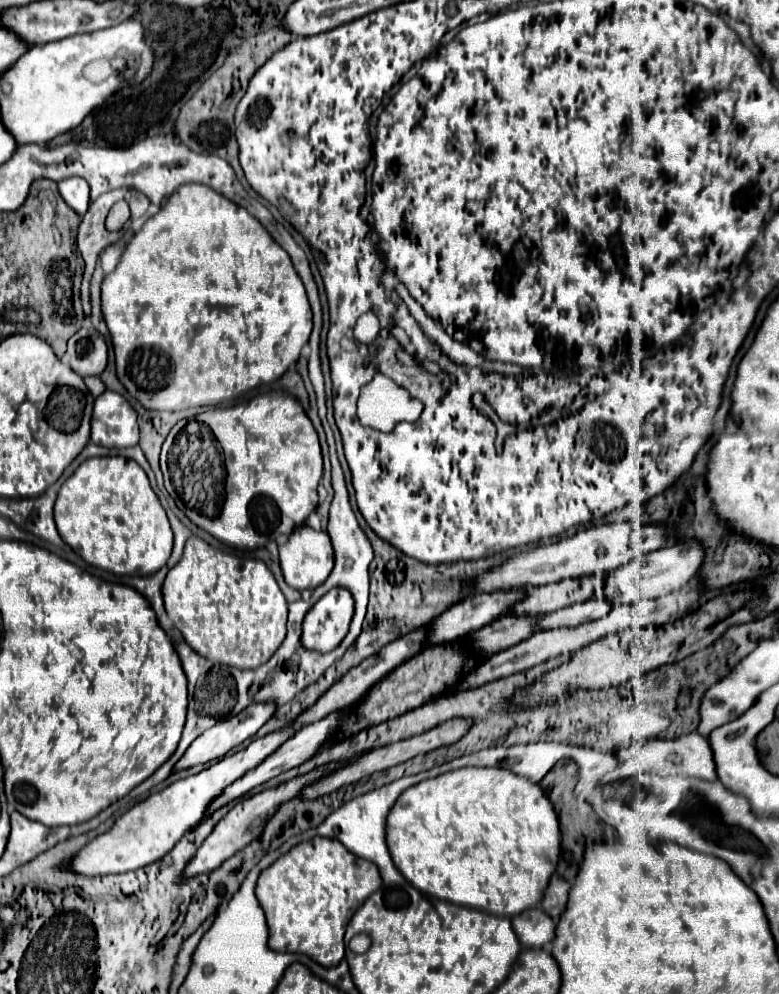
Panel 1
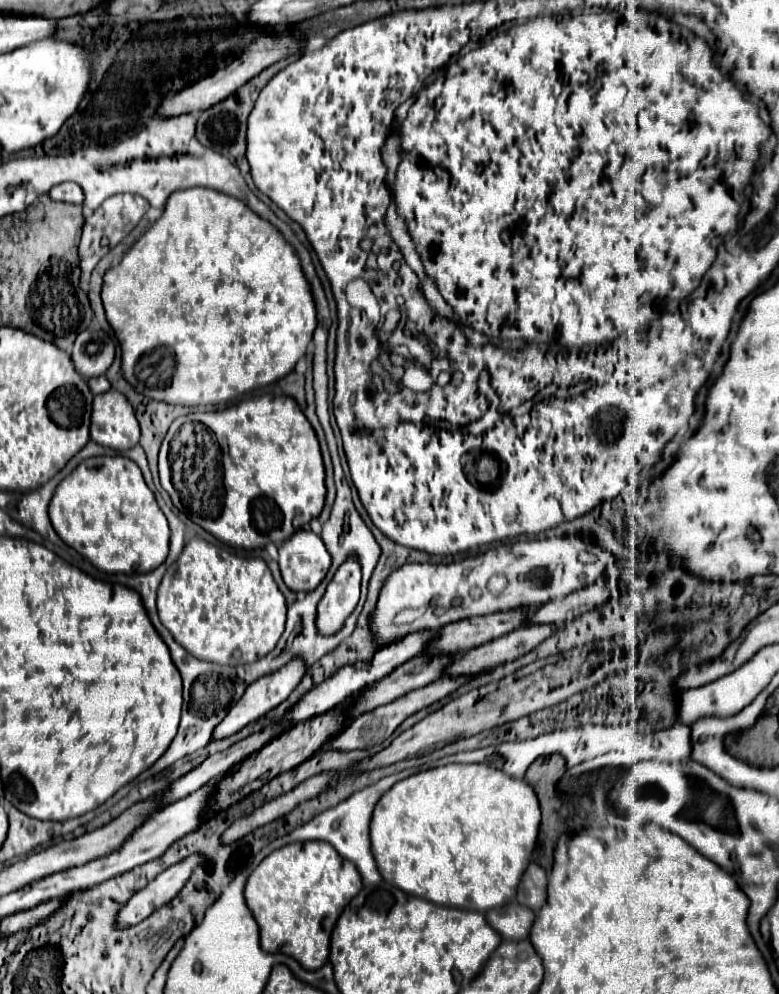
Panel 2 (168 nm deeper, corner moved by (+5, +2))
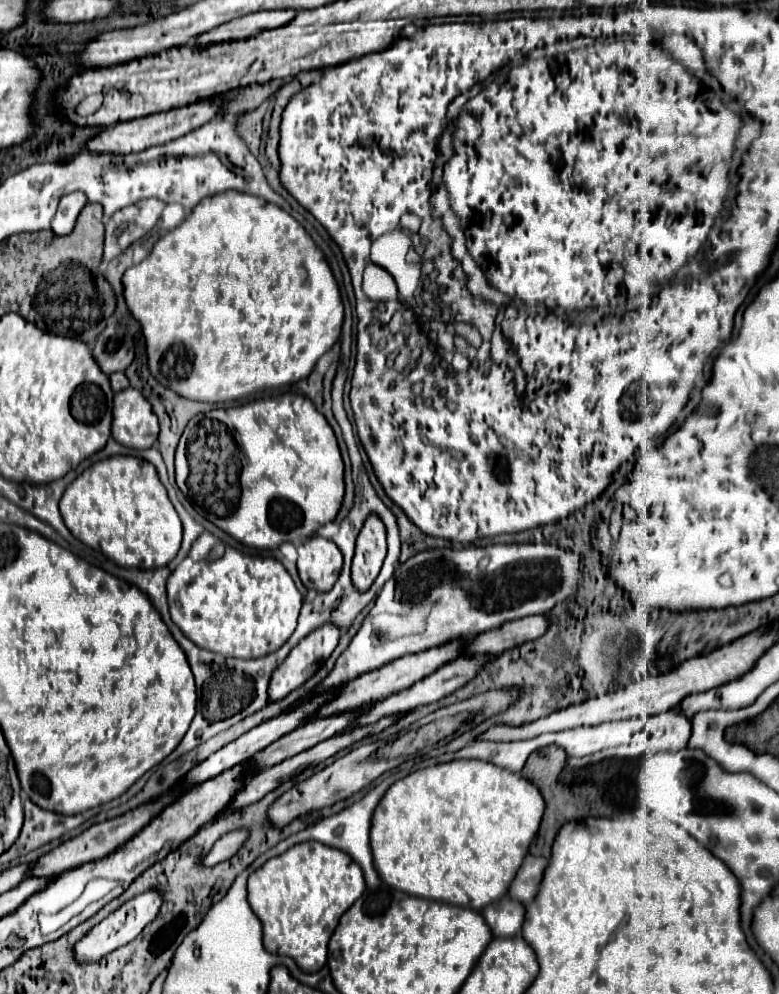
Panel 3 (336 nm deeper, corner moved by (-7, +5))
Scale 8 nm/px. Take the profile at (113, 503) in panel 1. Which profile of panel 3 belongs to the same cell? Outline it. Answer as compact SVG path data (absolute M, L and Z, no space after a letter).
M114 455L90 465L66 487L60 513L76 539L100 549L122 567L164 567L180 549L182 523L178 513L154 467L140 457Z

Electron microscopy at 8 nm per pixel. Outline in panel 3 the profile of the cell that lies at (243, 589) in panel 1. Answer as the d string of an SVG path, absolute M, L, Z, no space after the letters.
M204 531L186 559L172 571L166 591L172 621L198 647L224 657L254 659L280 649L296 629L302 595L284 565L268 557L252 557L224 545L220 559L208 561L216 537Z

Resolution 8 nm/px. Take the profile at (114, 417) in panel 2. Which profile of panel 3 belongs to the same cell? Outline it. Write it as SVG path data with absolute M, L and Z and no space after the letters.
M134 387L114 395L112 437L132 449L150 449L158 441L158 417L148 399Z

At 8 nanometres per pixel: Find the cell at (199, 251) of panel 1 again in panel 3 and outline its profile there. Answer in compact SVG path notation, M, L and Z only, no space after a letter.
M226 191L222 195L204 199L192 213L190 217L170 233L166 233L150 251L150 255L130 267L126 271L124 279L124 297L128 303L130 313L134 319L142 325L142 333L146 337L146 353L148 353L148 367L152 375L164 385L176 391L178 395L194 401L208 401L208 403L220 403L220 401L230 401L230 399L240 399L244 395L270 389L270 387L282 387L296 383L300 379L306 379L316 361L336 343L340 337L340 327L344 321L344 305L340 299L340 289L338 283L332 275L332 269L324 257L324 253L316 247L316 243L310 239L310 235L304 231L304 227L288 215L284 209L278 205L262 199L262 197L252 197L248 193L238 193L238 191Z

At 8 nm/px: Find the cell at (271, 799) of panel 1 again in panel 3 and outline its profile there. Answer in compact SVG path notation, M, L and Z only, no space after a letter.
M146 891L134 899L130 899L128 903L124 903L120 909L116 909L110 917L106 917L102 923L98 923L96 927L92 927L72 949L74 953L74 961L80 965L88 965L88 963L98 963L102 957L106 957L108 953L116 951L118 947L134 941L140 931L154 919L154 915L158 915L158 909L162 905L162 895L158 891Z

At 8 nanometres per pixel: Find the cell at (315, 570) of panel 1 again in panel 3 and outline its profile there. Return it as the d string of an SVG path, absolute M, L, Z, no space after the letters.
M310 537L298 547L298 575L306 589L330 591L342 569L342 553L324 537Z

